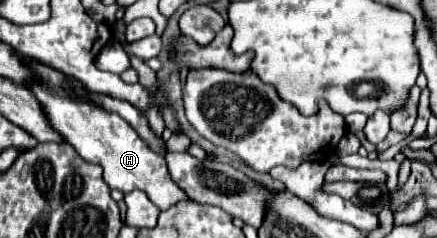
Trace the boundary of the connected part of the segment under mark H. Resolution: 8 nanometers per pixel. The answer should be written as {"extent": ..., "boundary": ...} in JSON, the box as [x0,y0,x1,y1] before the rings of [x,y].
{"extent":[32,87,188,211],"boundary":[[[32,87],[32,91],[46,109],[50,125],[64,137],[64,141],[70,143],[84,161],[100,165],[104,169],[104,183],[110,189],[118,189],[122,193],[140,189],[160,211],[170,209],[178,201],[188,201],[188,195],[172,181],[166,159],[150,151],[148,145],[138,137],[138,133],[134,133],[134,129],[126,121],[122,121],[122,117],[118,117],[116,113],[106,113],[104,109],[90,103],[66,99],[64,95],[50,95],[44,91],[44,87]]]}

